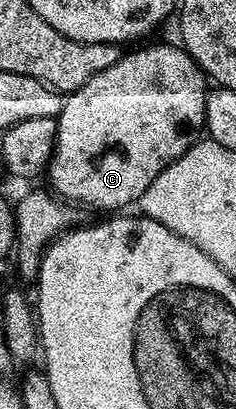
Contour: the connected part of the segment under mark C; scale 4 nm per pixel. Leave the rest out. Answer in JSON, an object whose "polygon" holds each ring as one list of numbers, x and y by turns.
{"polygon":[[181,45,146,46,143,50,132,51,131,54,123,53,116,64,112,64,108,68,104,68,104,72,92,76,92,80,85,82,79,90,73,91,65,99,62,112,57,117,58,144,55,147,55,155,48,167,48,179,50,178,51,182,49,185,51,187,56,186,59,190,57,190,59,195,71,194,72,197,79,198,82,202,92,202,96,206,104,206,108,210,114,210,110,212,121,211,118,210,121,206,133,207,137,203,138,198,144,196,144,188,148,188,148,184,152,184,152,180,156,180,156,176,160,176,160,172,164,172,164,168,168,168,168,164,172,164,180,156,184,156,184,152,188,152,199,135,203,133,206,124,208,99,206,82,208,83,206,71,198,65,197,60]]}

